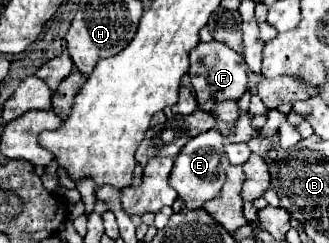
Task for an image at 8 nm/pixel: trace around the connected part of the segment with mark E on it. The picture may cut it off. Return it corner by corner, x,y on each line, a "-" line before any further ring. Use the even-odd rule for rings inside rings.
210,129
206,133
196,135
190,139
180,155
176,157
174,171
170,173
170,185
176,189
180,199
184,199
184,205
188,209
200,209
206,201
214,199
218,191
222,189
222,183
226,179
226,169
230,167
226,153
224,153
224,137
218,129

